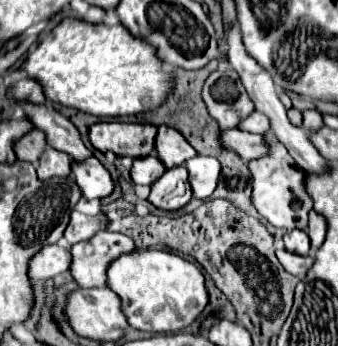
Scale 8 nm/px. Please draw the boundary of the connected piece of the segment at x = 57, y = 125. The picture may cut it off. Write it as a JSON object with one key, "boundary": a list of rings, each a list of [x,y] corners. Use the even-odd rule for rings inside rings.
{"boundary":[[[24,102],[22,108],[24,108],[24,114],[34,122],[34,126],[44,130],[48,146],[70,154],[76,162],[84,162],[86,158],[92,156],[92,152],[84,146],[76,126],[70,124],[60,112],[56,112],[54,108],[36,106],[30,102]]]}

